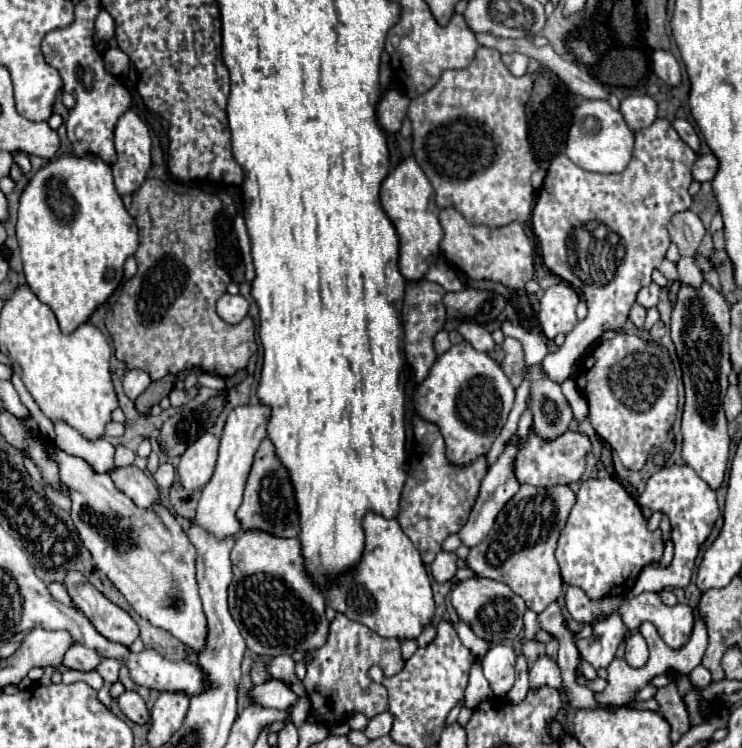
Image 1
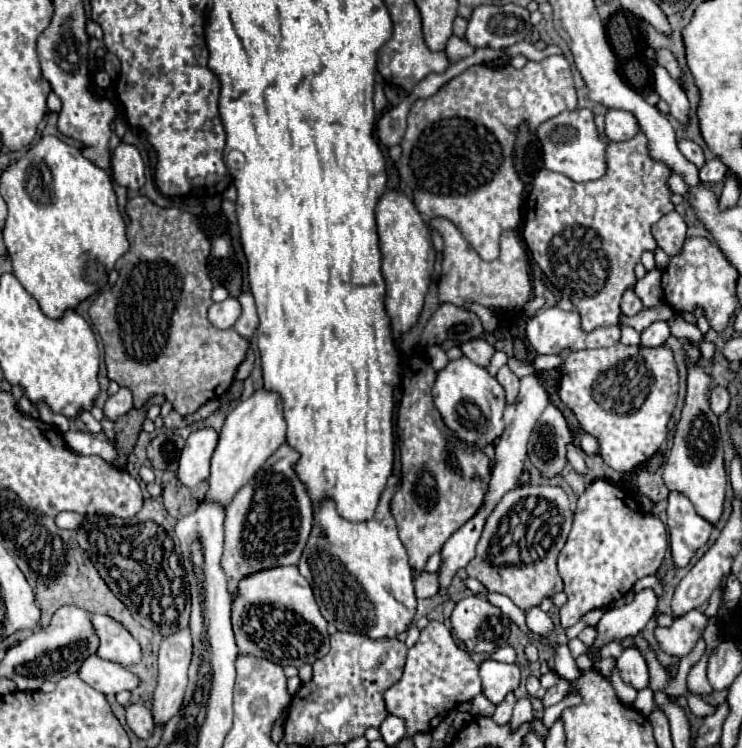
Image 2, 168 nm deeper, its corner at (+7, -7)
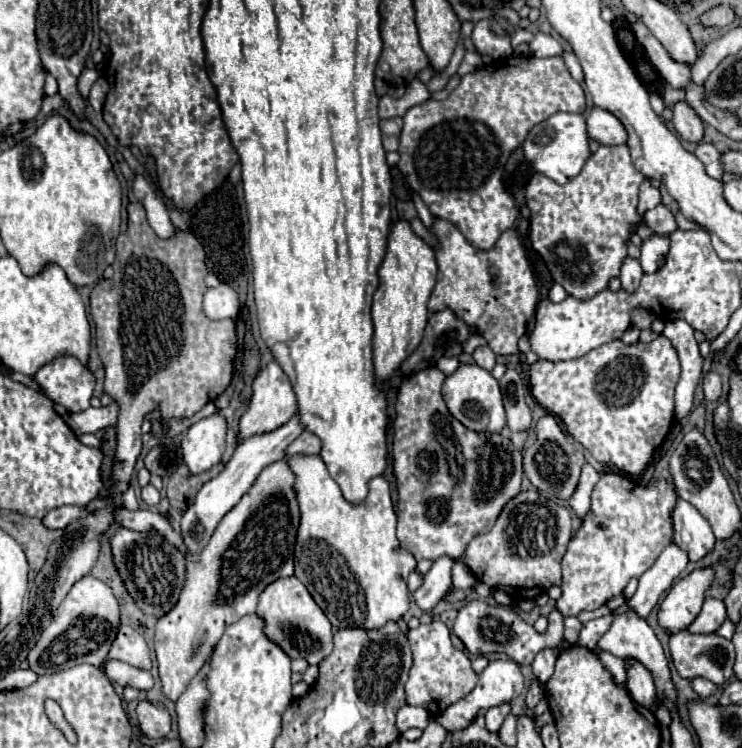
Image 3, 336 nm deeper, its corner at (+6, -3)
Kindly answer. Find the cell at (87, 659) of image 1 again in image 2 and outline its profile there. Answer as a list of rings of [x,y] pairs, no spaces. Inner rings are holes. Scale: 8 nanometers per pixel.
[[[91,654],[81,664],[81,670],[77,670],[77,676],[103,694],[133,690],[139,684],[139,678],[133,676],[129,670],[125,670],[121,664],[103,660],[97,654]]]

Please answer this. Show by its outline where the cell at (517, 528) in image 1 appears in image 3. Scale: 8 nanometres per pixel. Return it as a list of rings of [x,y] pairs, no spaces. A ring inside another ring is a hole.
[[[538,490],[520,492],[512,498],[490,532],[476,536],[464,556],[470,572],[492,590],[504,590],[514,600],[534,600],[550,586],[562,580],[562,556],[572,536],[570,510],[554,500],[544,498]]]

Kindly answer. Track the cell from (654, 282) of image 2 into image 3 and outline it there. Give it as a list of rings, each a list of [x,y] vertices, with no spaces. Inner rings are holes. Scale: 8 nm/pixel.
[[[652,234],[650,238],[646,238],[640,246],[640,250],[642,250],[642,256],[640,256],[642,270],[648,272],[648,274],[656,272],[664,264],[668,248],[670,248],[670,238],[666,234],[664,236]]]

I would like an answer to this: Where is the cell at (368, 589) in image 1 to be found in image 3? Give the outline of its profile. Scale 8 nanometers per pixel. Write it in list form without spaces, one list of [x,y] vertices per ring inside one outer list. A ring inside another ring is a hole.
[[[318,454],[290,456],[286,464],[294,474],[300,506],[294,576],[306,586],[334,628],[378,630],[386,622],[402,618],[410,606],[406,580],[416,570],[416,558],[396,538],[396,514],[388,482],[382,476],[372,478],[366,500],[352,504],[346,502]]]

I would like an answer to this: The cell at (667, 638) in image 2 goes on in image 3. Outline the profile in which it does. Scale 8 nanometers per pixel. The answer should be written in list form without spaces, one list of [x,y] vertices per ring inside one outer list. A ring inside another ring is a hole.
[[[706,598],[700,616],[690,624],[688,630],[692,634],[710,634],[710,632],[716,632],[724,620],[726,620],[724,602],[716,598]]]

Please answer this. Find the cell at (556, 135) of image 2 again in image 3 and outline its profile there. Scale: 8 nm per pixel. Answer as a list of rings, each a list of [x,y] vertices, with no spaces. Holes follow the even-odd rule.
[[[552,114],[548,120],[540,122],[530,130],[524,144],[524,158],[532,164],[532,168],[540,174],[546,174],[550,180],[558,184],[566,184],[570,178],[580,174],[582,166],[590,156],[588,136],[586,136],[586,118],[582,114]]]

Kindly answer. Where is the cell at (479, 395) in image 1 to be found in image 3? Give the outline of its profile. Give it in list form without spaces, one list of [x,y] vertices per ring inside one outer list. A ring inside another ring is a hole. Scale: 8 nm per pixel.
[[[460,364],[460,368],[454,374],[446,376],[444,386],[442,386],[442,396],[450,414],[470,430],[500,432],[506,426],[498,380],[488,370],[476,364]]]

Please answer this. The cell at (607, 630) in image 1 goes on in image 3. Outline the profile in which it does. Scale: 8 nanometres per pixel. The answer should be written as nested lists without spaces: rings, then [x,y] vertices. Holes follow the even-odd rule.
[[[672,542],[670,546],[664,548],[664,552],[658,556],[652,568],[640,576],[634,598],[620,606],[614,614],[622,614],[626,608],[634,608],[638,616],[646,618],[656,606],[660,594],[672,586],[674,578],[678,578],[686,566],[688,566],[686,552]]]

